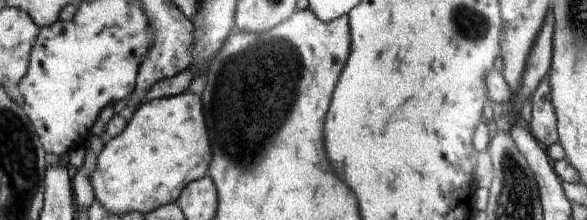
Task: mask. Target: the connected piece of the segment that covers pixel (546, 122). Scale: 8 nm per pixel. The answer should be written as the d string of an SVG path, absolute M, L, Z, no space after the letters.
M547 79L537 84L530 99L532 119L528 128L540 145L548 148L558 141L558 133L555 108L551 101L551 86Z

